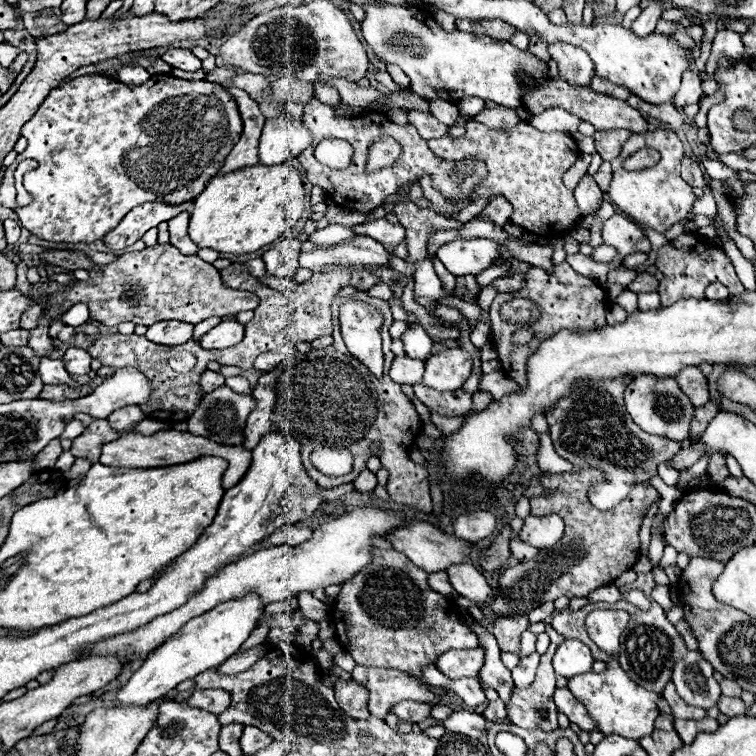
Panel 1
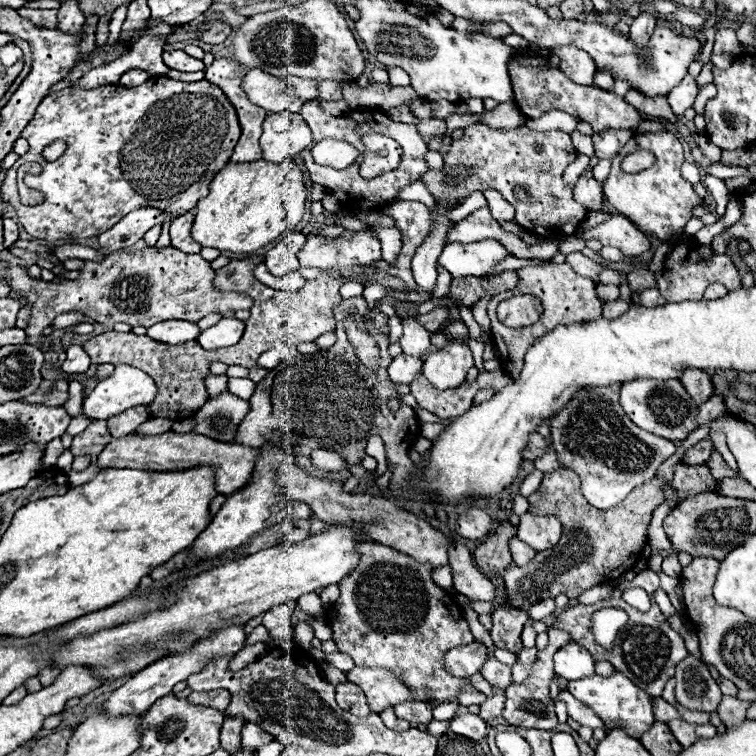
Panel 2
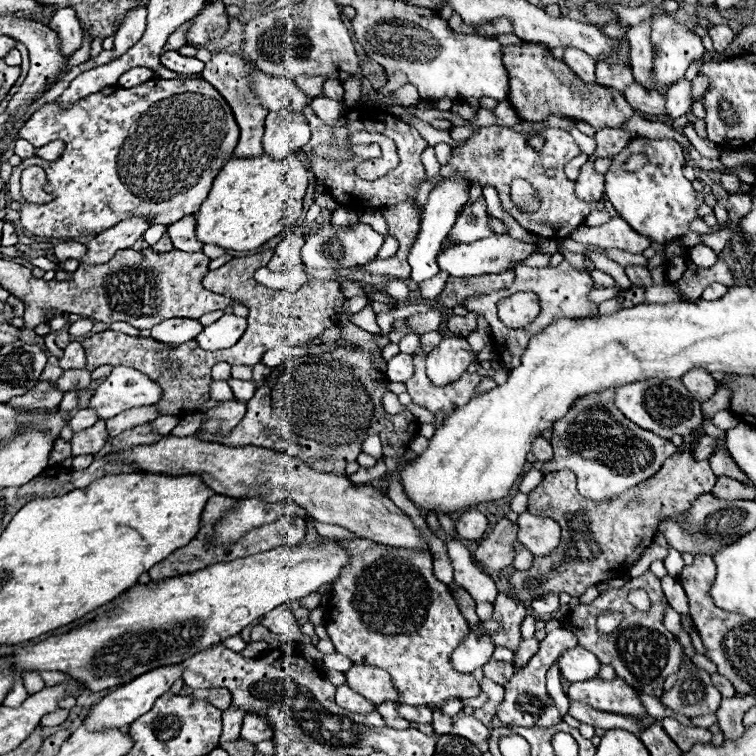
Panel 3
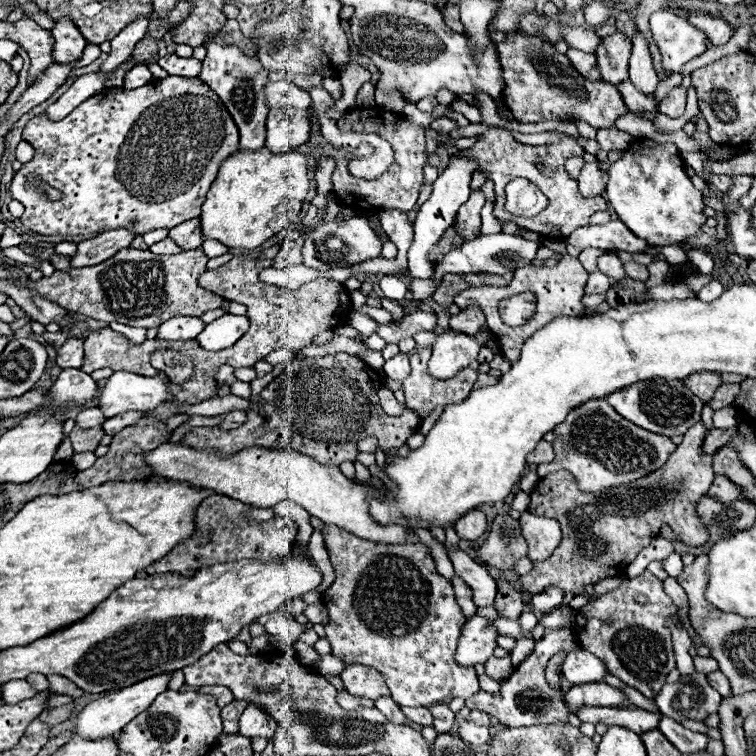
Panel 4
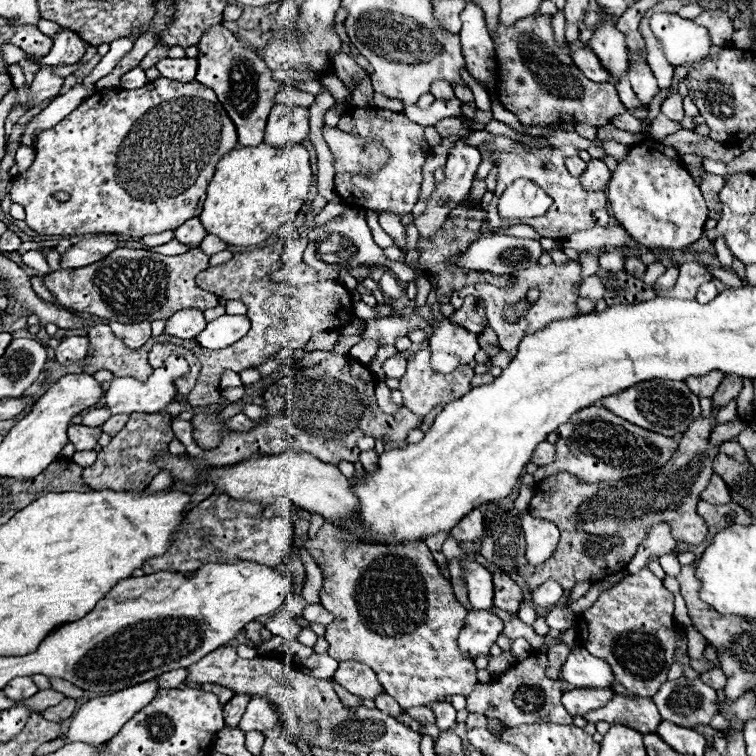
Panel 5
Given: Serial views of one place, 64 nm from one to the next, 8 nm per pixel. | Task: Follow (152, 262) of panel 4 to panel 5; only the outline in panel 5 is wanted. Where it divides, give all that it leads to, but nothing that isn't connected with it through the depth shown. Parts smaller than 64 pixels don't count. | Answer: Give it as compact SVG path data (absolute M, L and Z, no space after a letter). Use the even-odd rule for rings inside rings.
M116 248L92 266L76 270L58 270L44 278L44 286L66 308L88 312L96 318L118 322L154 322L168 320L170 314L186 308L208 310L218 306L218 296L202 290L194 280L208 266L210 256L194 248L180 256L164 256L150 250Z

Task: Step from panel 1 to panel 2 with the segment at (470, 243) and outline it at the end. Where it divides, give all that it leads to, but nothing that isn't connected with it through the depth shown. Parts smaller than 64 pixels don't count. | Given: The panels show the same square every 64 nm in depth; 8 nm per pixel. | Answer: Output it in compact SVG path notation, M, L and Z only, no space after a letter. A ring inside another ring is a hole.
M480 240L470 244L452 242L446 244L438 264L446 268L452 278L466 278L466 276L486 276L494 272L494 268L512 256L498 240Z

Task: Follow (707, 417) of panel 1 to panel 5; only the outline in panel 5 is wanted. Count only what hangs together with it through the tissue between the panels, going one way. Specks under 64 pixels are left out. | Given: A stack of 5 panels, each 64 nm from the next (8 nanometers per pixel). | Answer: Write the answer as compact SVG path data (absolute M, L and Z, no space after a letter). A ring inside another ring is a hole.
M730 374L718 386L716 394L712 396L712 402L718 404L718 406L726 406L730 400L736 400L736 396L740 394L740 390L742 390L742 378Z

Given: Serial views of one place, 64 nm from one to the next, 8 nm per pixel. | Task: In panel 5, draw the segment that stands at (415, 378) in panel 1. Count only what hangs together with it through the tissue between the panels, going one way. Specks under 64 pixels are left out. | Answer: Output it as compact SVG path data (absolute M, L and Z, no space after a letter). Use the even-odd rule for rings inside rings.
M396 354L384 362L384 372L388 378L402 378L406 374L406 358L402 354Z

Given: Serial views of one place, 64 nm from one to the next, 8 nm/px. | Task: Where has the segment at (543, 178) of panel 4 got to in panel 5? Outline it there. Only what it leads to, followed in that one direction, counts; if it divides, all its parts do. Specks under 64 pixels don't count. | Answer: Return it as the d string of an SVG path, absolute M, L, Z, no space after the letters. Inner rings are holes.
M496 136L490 144L488 144L490 150L494 150L494 162L498 164L498 186L494 190L494 198L490 202L490 228L492 230L498 230L502 226L508 226L508 224L528 224L532 226L540 236L544 238L554 238L554 240L562 240L562 238L568 238L570 234L574 232L580 232L580 230L588 230L590 226L594 226L594 220L592 220L592 212L598 210L598 208L604 208L606 206L606 196L604 192L596 190L596 192L590 192L590 190L582 190L582 184L580 184L580 178L576 176L570 176L568 170L564 168L564 160L566 157L579 154L579 150L572 145L556 147L546 147L536 150L536 152L528 152L526 146L522 144L512 144L510 138L506 136ZM516 178L528 178L532 182L536 182L540 188L546 190L546 194L550 194L554 198L554 204L552 208L544 214L544 216L538 216L538 218L530 218L530 220L504 220L498 216L498 210L496 210L496 200L502 196L502 190L514 182Z

